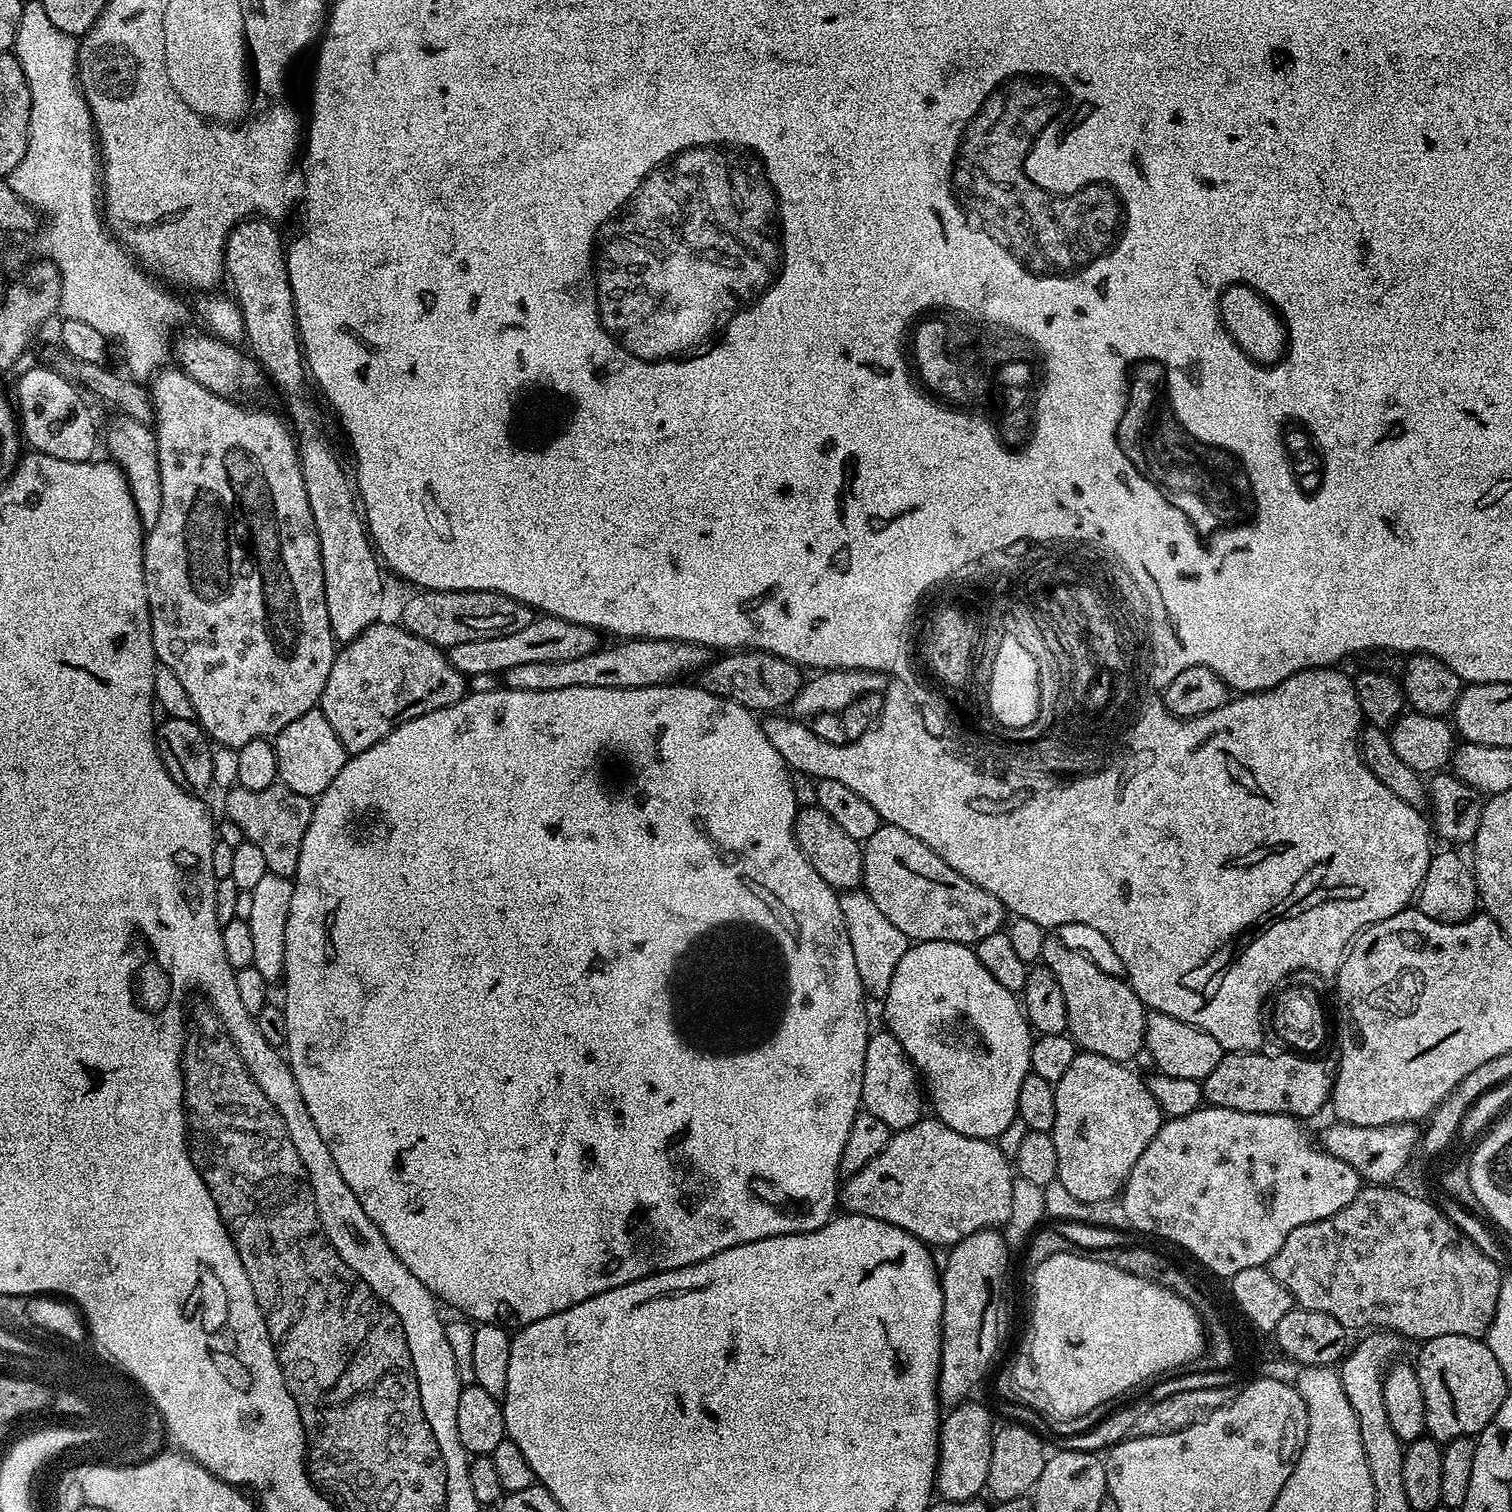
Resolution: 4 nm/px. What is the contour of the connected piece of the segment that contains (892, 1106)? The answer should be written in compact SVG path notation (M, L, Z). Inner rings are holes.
M887 1030L873 1031L868 1037L866 1066L862 1074L863 1111L874 1114L874 1118L882 1118L888 1128L899 1130L921 1120L920 1107L923 1104L925 1107L926 1100L922 1095L922 1084L916 1067L912 1065L906 1050L902 1050L898 1038L894 1038Z

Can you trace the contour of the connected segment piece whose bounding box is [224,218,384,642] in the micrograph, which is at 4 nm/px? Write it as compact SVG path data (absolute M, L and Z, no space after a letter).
M249 218L237 223L228 240L224 243L224 272L232 279L231 291L242 310L244 319L244 340L247 351L253 360L263 368L265 375L284 395L288 406L294 439L300 454L300 469L306 482L306 502L310 502L310 514L314 514L314 530L318 534L320 553L322 554L322 578L326 594L326 614L330 614L330 626L337 641L347 642L358 638L362 630L381 619L380 611L384 608L384 580L380 577L381 561L368 535L361 509L358 507L358 496L354 491L353 481L344 473L328 436L324 433L324 424L316 413L316 402L312 398L313 389L306 379L304 353L300 347L300 331L296 325L296 307L294 294L288 281L288 262L286 248L280 244L280 232L277 225L267 218Z

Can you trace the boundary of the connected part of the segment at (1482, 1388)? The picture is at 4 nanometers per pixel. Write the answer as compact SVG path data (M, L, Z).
M1442 1334L1442 1338L1430 1338L1419 1345L1420 1353L1414 1359L1414 1367L1418 1374L1418 1382L1422 1386L1424 1399L1424 1423L1427 1435L1437 1442L1457 1440L1460 1436L1475 1437L1498 1414L1498 1406L1510 1394L1510 1382L1502 1374L1502 1366L1498 1366L1498 1358L1489 1350L1483 1339L1475 1336L1459 1336L1458 1334Z

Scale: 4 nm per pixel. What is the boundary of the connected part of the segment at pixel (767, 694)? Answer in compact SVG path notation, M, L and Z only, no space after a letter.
M736 650L721 656L724 656L721 660L713 659L700 669L699 687L715 696L738 702L757 714L776 714L787 709L806 679L801 665L778 658L772 652Z

